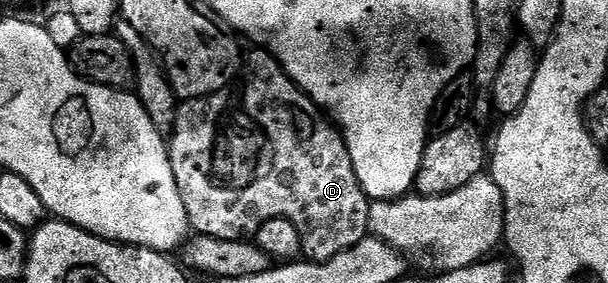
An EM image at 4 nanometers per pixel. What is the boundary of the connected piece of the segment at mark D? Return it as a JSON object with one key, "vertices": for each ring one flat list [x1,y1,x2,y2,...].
{"vertices":[[254,49,258,50,252,51,247,58,245,55,244,69,241,71,240,77,233,85,223,90,219,98,211,96,183,101,178,107,177,114,174,115,174,129,168,138,168,149,172,164,172,176,176,176,176,188,180,192,180,200,183,201,186,215,190,221,190,229,194,234,241,242,253,239,254,233,268,220,286,218,292,224,296,224,296,232,300,232,302,254,311,262,327,262,332,260,332,256,340,256,340,252,360,244,360,240,364,240,368,236,370,229,368,212,371,199,366,197,366,193,363,192,356,180,356,172,352,168,350,153,337,125,287,76,282,65,277,62,269,50]]}

